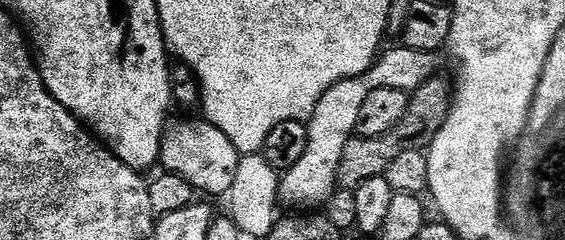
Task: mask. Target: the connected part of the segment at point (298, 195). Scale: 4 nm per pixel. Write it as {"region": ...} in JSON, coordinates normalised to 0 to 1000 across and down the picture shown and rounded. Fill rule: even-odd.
{"region":[[[708,208],[701,233],[701,283],[687,283],[678,242],[667,246],[651,296],[598,342],[566,413],[542,517],[545,542],[542,642],[524,683],[515,688],[504,713],[506,725],[503,717],[494,738],[494,846],[501,863],[527,875],[531,883],[526,888],[531,892],[552,892],[558,888],[552,879],[570,871],[586,833],[598,783],[600,675],[611,608],[625,579],[641,425],[648,425],[653,392],[673,367],[713,371],[717,388],[733,388],[747,350],[743,250],[745,238],[738,221]]]}

